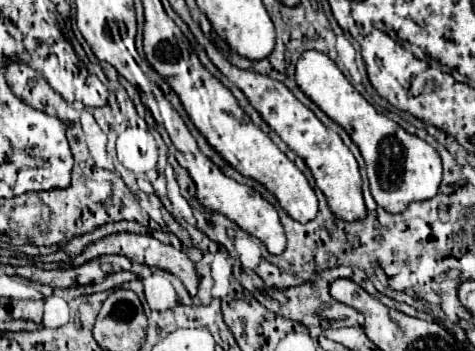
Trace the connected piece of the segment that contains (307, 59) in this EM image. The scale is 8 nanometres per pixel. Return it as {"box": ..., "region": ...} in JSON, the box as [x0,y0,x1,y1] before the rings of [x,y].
{"box":[295,50,441,214],"region":[[[307,50],[297,62],[295,80],[329,118],[349,132],[367,164],[367,176],[375,202],[391,214],[403,212],[411,202],[429,200],[441,184],[441,160],[437,150],[415,134],[405,132],[397,122],[377,112],[345,78],[337,64],[323,52]]]}

